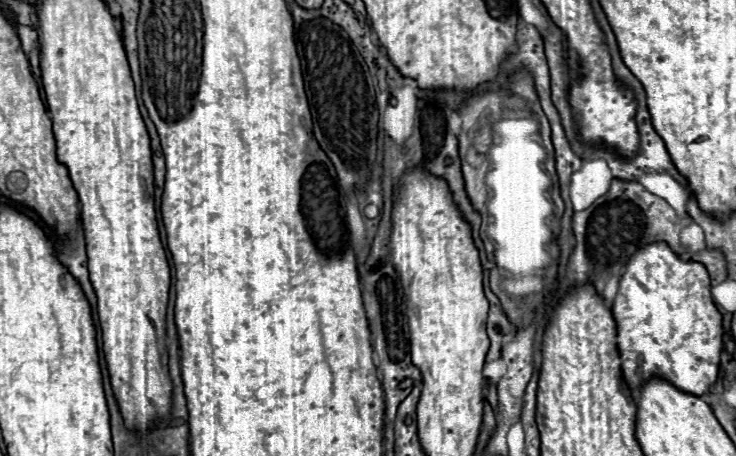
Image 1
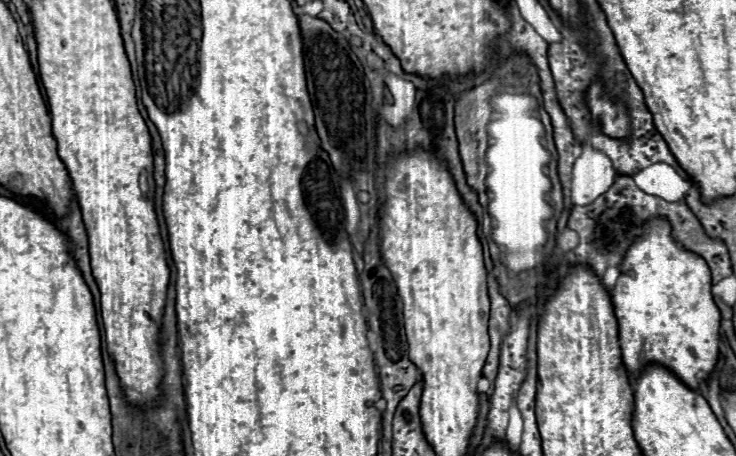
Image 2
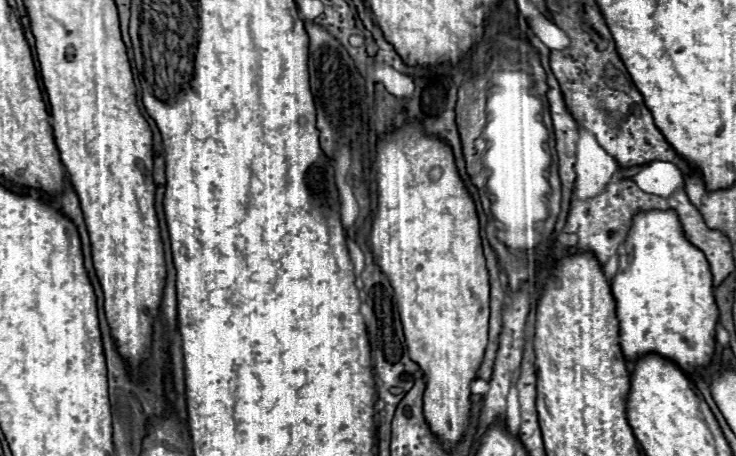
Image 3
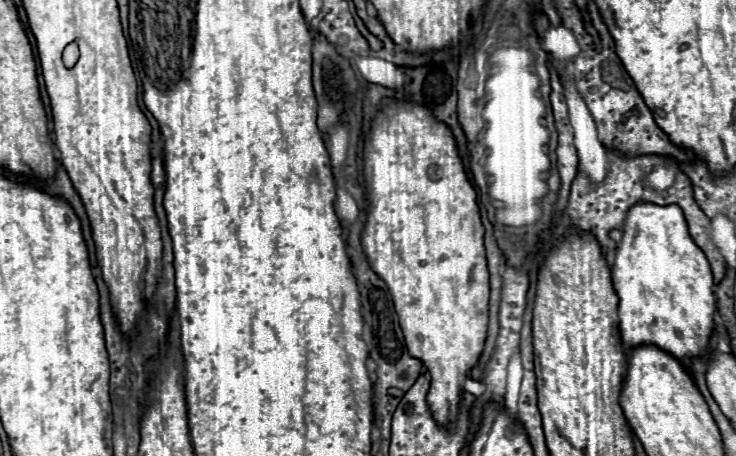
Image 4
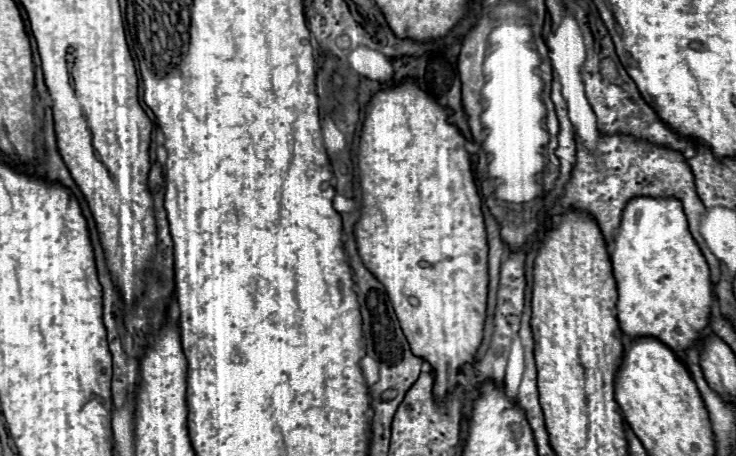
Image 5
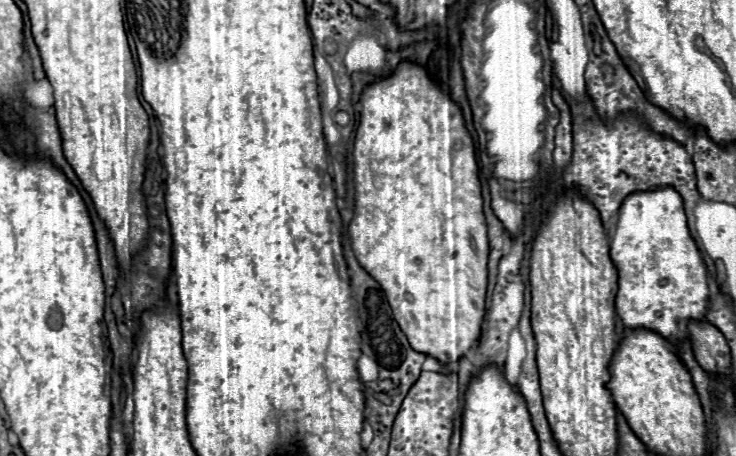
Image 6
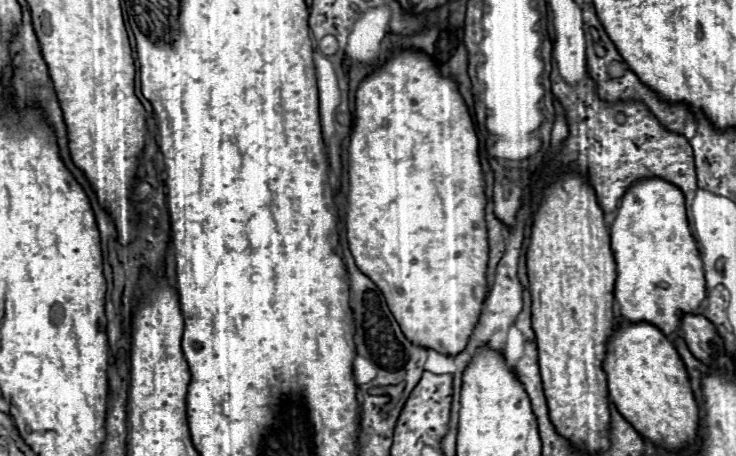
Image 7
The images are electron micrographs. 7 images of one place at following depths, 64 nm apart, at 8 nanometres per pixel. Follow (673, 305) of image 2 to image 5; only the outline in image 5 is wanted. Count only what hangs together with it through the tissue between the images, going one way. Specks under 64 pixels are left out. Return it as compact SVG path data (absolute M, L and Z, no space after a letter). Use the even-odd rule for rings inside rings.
M636 196L632 198L620 222L620 232L614 240L612 268L618 284L618 320L626 336L654 336L668 348L680 352L698 342L698 336L708 328L708 316L712 306L712 282L708 264L688 232L688 222L682 210L682 202L674 196Z

